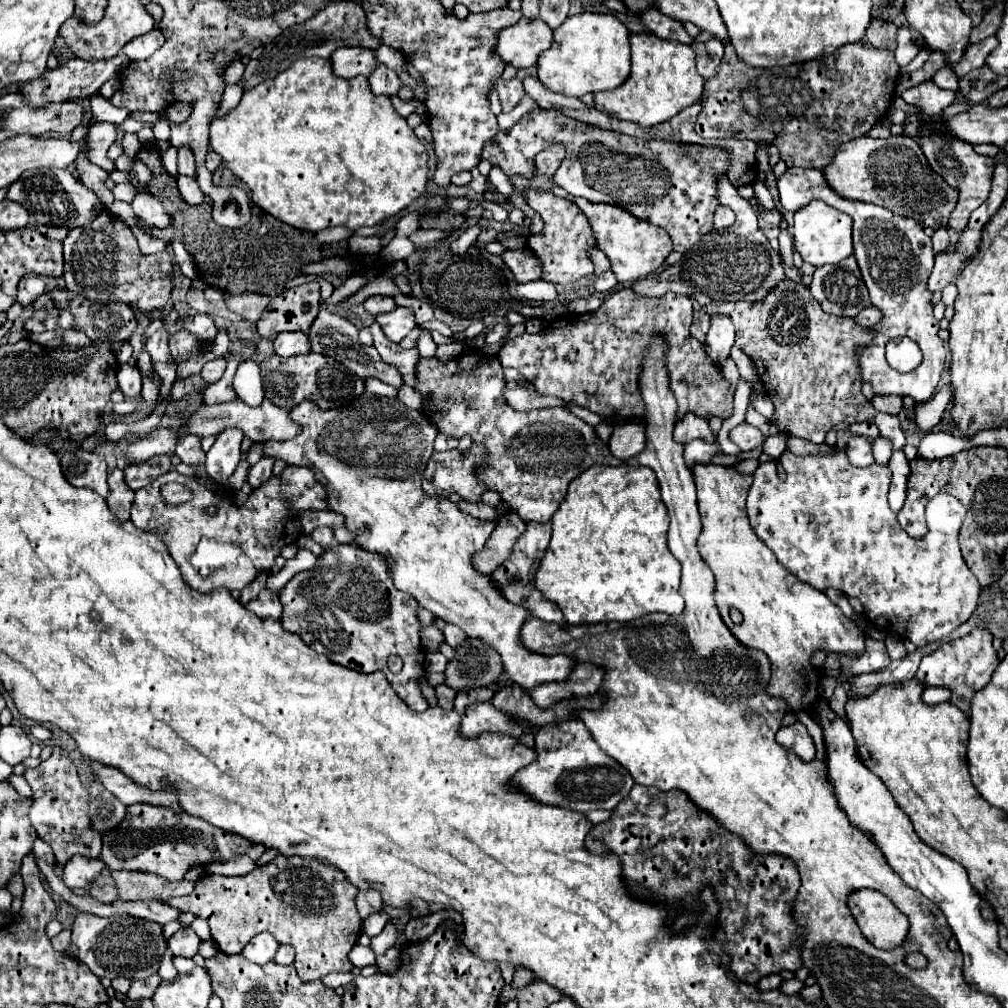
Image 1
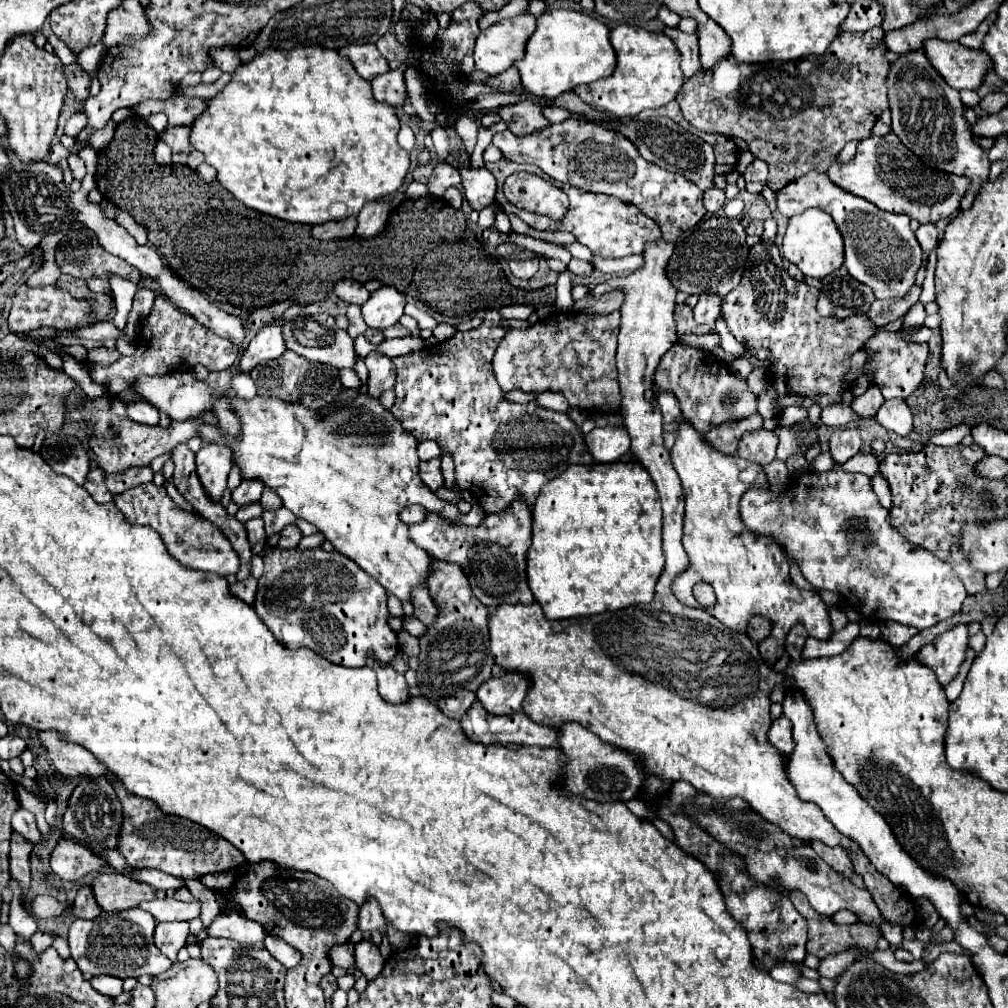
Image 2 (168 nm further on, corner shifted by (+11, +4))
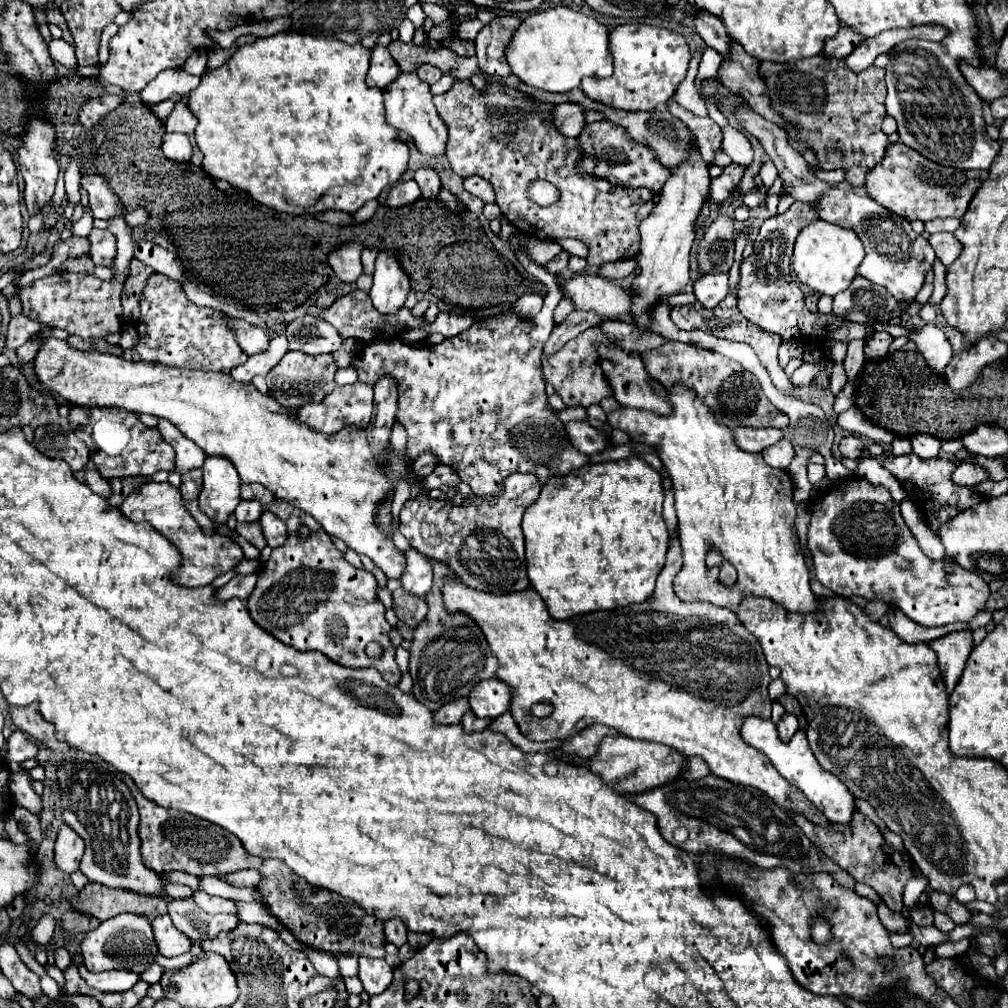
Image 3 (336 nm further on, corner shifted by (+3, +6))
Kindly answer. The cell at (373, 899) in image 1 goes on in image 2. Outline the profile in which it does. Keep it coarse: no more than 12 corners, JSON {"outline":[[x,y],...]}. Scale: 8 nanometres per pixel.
{"outline":[[372,899],[360,907],[362,933],[386,933],[386,919]]}

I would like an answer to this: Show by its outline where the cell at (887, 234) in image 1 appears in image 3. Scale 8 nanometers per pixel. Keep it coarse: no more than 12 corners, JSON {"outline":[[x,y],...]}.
{"outline":[[822,195],[820,219],[852,229],[862,277],[916,297],[936,257],[908,219],[868,195]]}

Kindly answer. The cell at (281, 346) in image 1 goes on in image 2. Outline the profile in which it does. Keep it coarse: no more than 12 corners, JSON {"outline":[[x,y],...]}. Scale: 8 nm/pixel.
{"outline":[[266,325],[242,353],[240,371],[278,359],[286,347],[280,327]]}

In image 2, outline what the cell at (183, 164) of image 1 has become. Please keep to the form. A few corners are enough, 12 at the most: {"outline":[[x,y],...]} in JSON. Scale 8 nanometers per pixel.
{"outline":[[168,127],[160,139],[172,147],[172,161],[186,165],[190,127]]}

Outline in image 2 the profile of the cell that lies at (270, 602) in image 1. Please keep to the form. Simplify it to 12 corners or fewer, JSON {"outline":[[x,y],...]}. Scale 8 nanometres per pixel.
{"outline":[[250,575],[230,585],[232,595],[252,605],[258,581]]}

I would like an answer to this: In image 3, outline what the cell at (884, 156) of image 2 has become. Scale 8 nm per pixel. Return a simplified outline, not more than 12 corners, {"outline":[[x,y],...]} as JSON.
{"outline":[[890,143],[866,193],[908,221],[962,217],[988,171]]}

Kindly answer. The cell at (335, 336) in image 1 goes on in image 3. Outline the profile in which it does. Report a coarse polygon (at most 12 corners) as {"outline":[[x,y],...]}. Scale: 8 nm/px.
{"outline":[[300,315],[286,327],[292,351],[334,353],[344,339],[328,321]]}

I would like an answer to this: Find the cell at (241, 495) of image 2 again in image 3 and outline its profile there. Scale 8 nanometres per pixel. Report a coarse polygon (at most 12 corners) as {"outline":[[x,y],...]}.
{"outline":[[240,501],[238,521],[256,521],[262,515],[258,501]]}

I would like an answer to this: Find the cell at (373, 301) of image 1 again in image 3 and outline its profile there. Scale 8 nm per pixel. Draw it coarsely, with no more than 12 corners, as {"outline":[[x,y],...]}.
{"outline":[[360,243],[340,245],[330,257],[336,277],[356,283],[362,275]]}

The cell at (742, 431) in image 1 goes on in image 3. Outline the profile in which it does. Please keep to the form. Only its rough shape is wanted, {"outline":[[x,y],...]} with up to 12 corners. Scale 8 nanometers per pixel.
{"outline":[[788,439],[762,451],[764,461],[774,469],[786,469],[794,457]]}

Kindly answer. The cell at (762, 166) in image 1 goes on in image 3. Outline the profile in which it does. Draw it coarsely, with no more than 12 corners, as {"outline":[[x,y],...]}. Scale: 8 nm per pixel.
{"outline":[[692,53],[688,73],[674,99],[696,116],[708,117],[694,85],[702,53]]}

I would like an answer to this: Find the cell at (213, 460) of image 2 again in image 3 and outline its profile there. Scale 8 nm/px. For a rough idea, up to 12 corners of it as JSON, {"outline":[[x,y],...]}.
{"outline":[[206,457],[198,505],[226,523],[240,503],[232,461]]}

